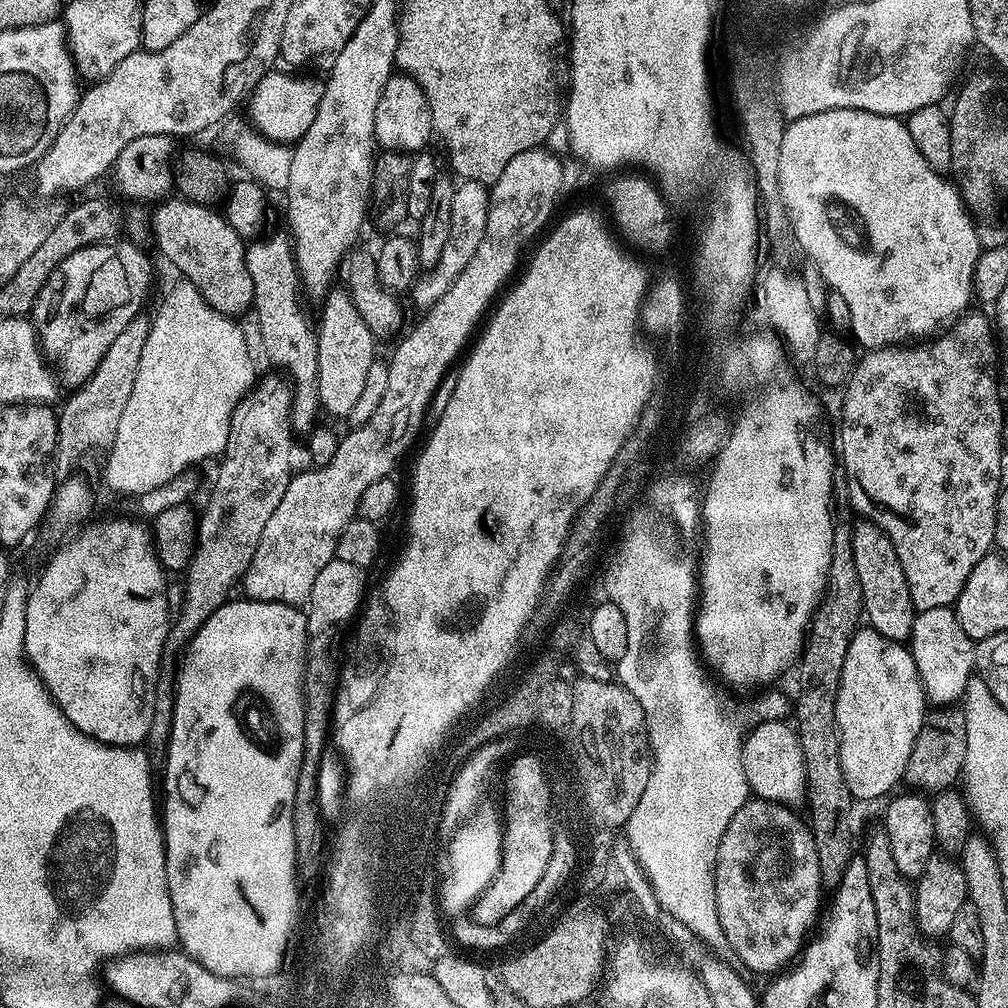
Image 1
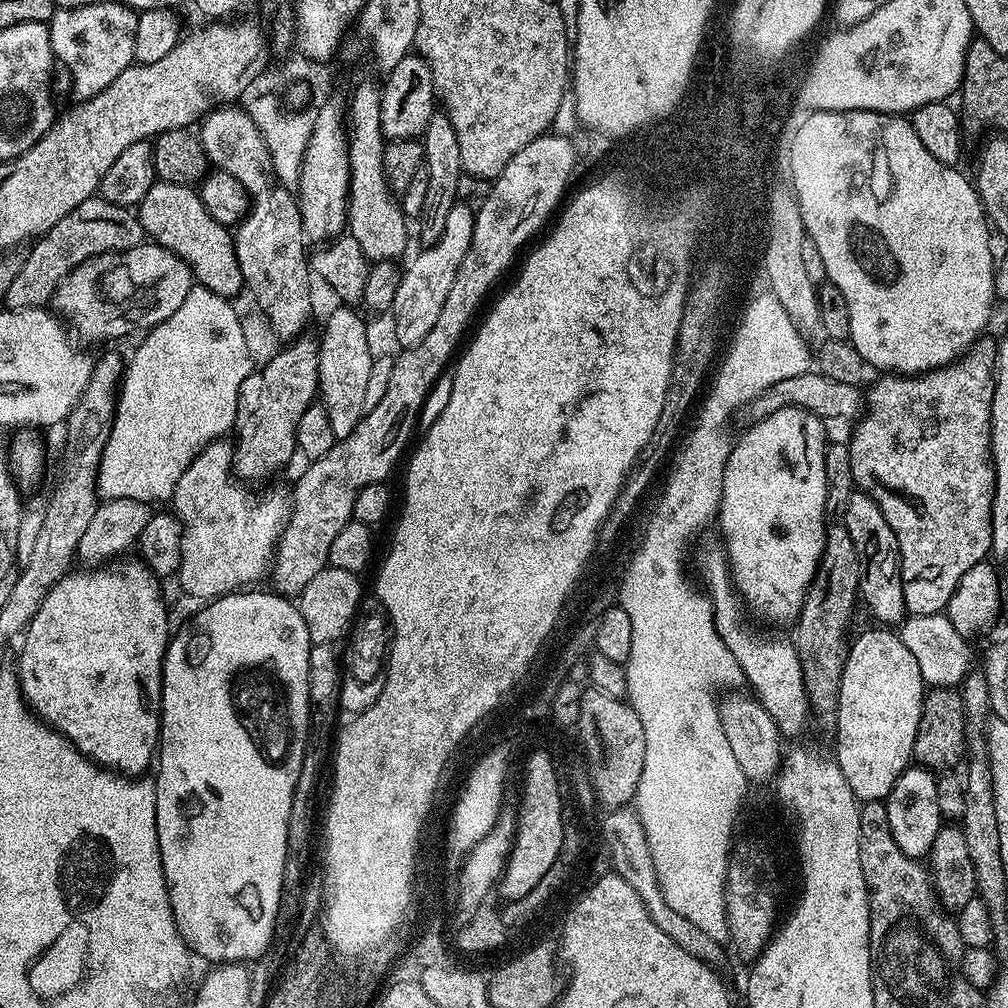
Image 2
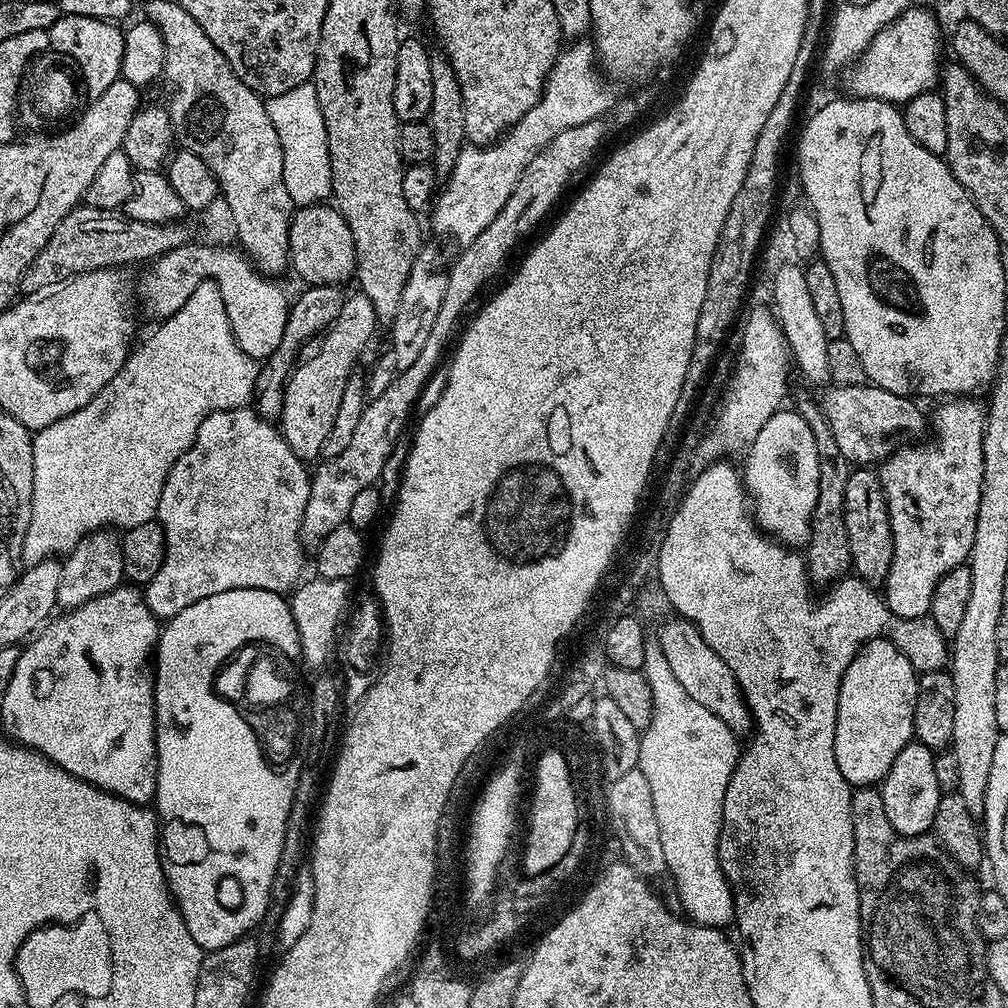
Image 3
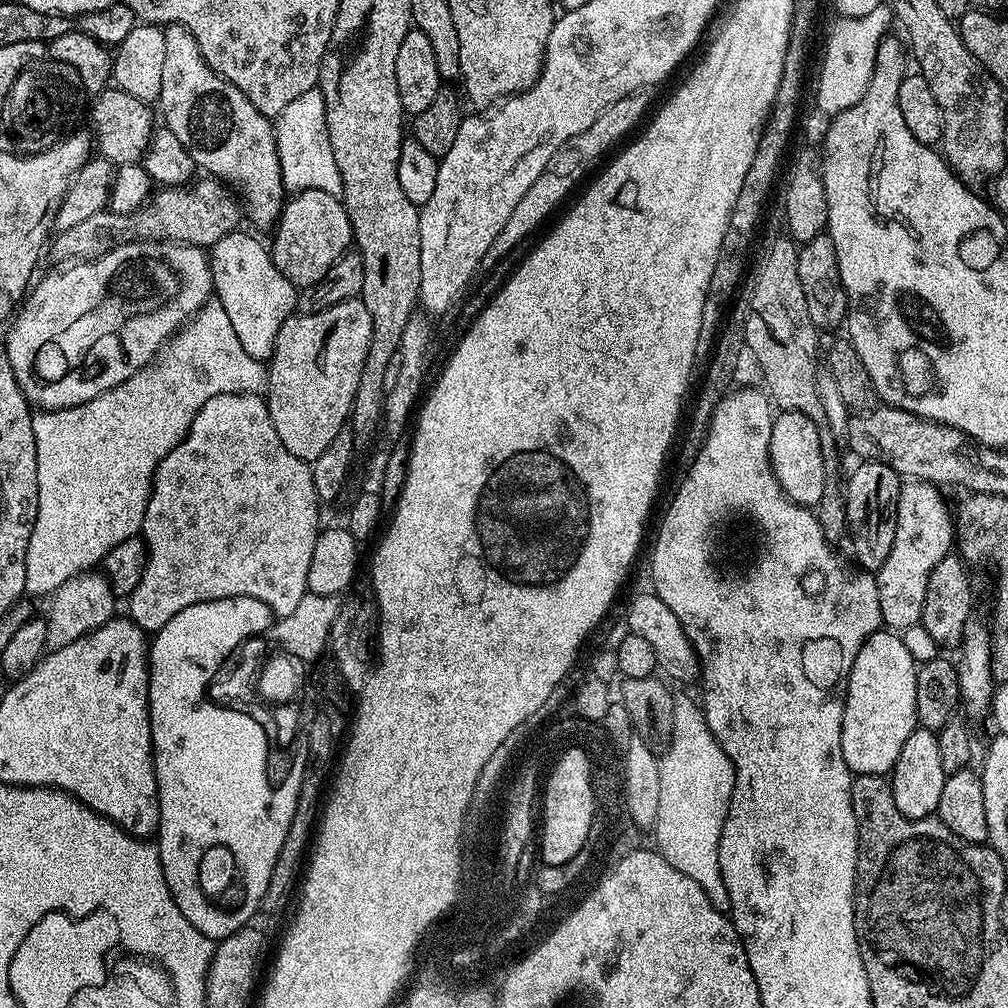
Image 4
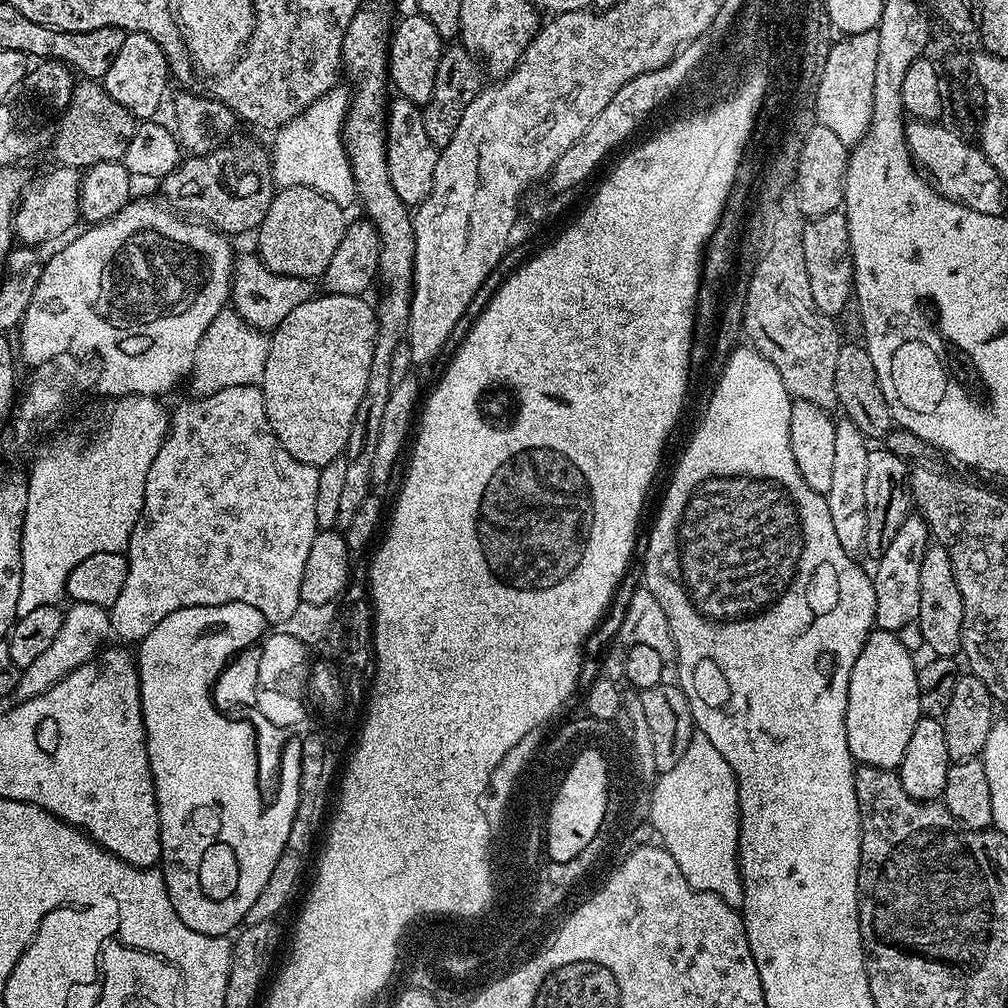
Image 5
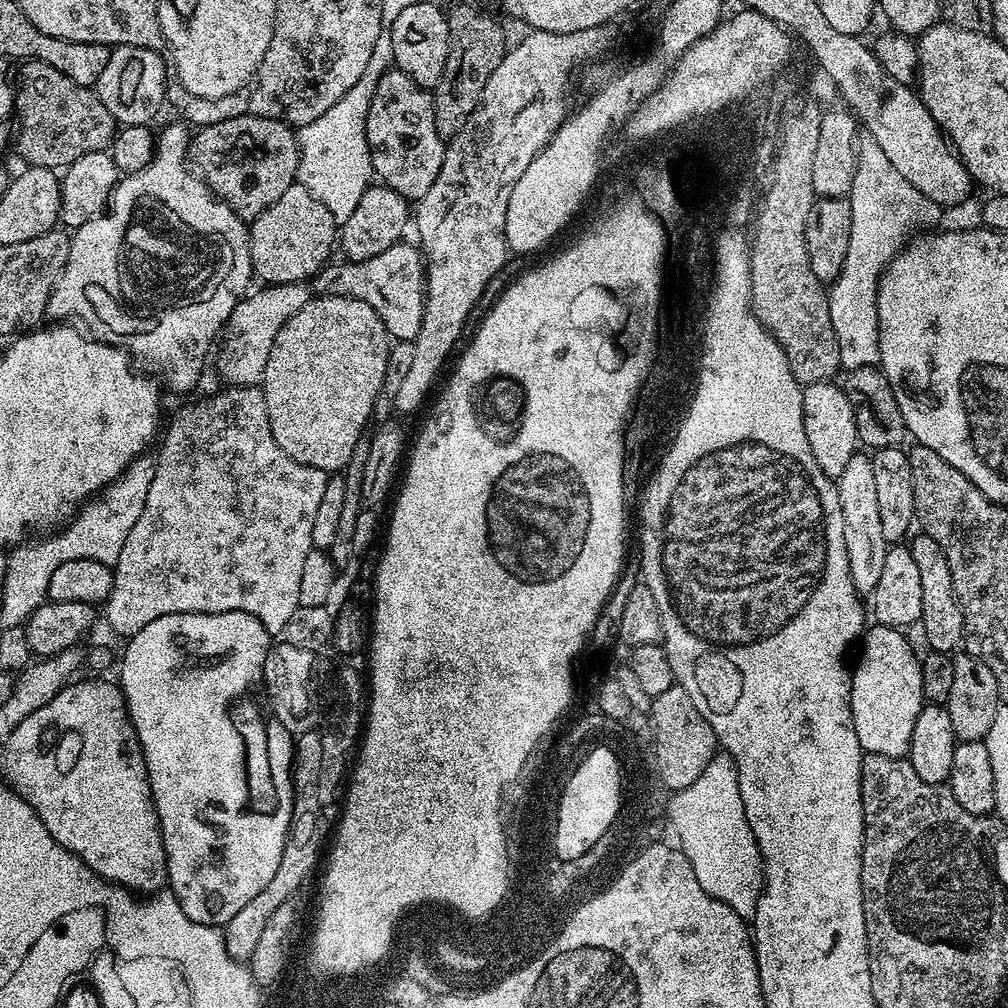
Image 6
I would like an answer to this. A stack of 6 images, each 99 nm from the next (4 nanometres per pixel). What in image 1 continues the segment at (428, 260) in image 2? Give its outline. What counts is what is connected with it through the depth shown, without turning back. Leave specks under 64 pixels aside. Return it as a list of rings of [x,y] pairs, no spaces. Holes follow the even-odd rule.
[[[465,180],[456,184],[454,190],[454,202],[450,213],[450,239],[446,242],[446,247],[442,250],[442,258],[436,263],[435,267],[425,271],[417,279],[410,289],[410,297],[420,310],[427,310],[454,286],[454,278],[466,270],[470,258],[478,254],[478,246],[484,240],[486,234],[486,218],[488,217],[488,194],[489,189],[483,184],[473,180]]]

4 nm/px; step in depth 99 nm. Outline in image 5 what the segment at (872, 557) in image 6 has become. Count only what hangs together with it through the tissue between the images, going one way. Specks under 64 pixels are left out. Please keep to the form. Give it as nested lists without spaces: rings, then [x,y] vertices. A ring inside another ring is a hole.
[[[847,418],[839,419],[835,428],[833,469],[827,498],[828,520],[833,523],[835,537],[845,552],[863,549],[866,530],[866,475],[870,446],[867,438]]]

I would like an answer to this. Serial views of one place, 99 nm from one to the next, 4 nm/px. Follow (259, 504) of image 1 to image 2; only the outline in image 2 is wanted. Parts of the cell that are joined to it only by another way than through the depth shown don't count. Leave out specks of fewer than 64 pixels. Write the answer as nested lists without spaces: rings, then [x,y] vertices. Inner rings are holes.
[[[301,334],[285,343],[281,352],[274,353],[242,382],[236,407],[232,466],[237,477],[245,482],[278,471],[292,455],[297,455],[296,427],[308,405],[318,396],[320,341],[315,335],[308,335]]]

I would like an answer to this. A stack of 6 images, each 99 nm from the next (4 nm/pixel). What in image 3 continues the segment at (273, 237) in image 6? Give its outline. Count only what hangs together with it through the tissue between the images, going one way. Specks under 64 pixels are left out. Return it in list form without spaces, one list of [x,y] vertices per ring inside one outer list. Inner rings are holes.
[[[328,202],[297,207],[292,214],[290,226],[290,250],[288,251],[291,271],[297,272],[305,285],[343,285],[343,280],[352,280],[356,274],[356,247],[350,234],[350,226],[340,209]]]

